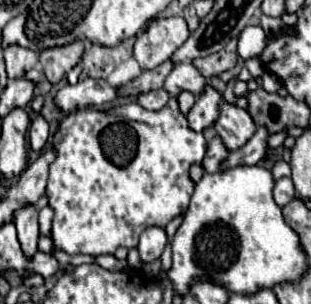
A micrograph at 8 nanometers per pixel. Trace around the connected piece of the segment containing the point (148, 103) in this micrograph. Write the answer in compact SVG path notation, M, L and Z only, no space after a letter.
M156 89L156 91L150 91L150 93L142 93L142 95L136 99L136 103L138 103L140 107L144 107L144 109L156 111L156 109L162 109L162 107L168 103L168 99L170 99L170 95L168 95L164 89Z

